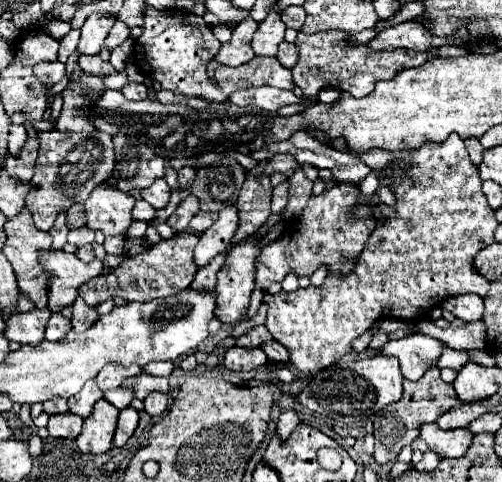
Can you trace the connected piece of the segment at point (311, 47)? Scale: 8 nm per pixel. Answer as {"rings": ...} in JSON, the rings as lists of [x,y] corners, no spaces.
{"rings":[[[299,31],[297,35],[297,49],[299,49],[299,61],[297,65],[291,69],[291,73],[295,75],[295,85],[301,87],[301,91],[311,99],[305,105],[285,105],[281,107],[277,113],[279,115],[293,115],[297,111],[303,111],[307,105],[313,103],[313,99],[317,99],[317,93],[323,87],[335,87],[341,91],[351,93],[353,97],[365,97],[373,91],[377,81],[383,79],[391,79],[393,73],[405,69],[405,67],[419,67],[429,59],[429,53],[425,51],[403,51],[403,49],[393,49],[393,51],[371,51],[365,45],[357,45],[357,47],[349,47],[347,45],[349,35],[345,33],[313,33],[307,35],[303,31]]]}

